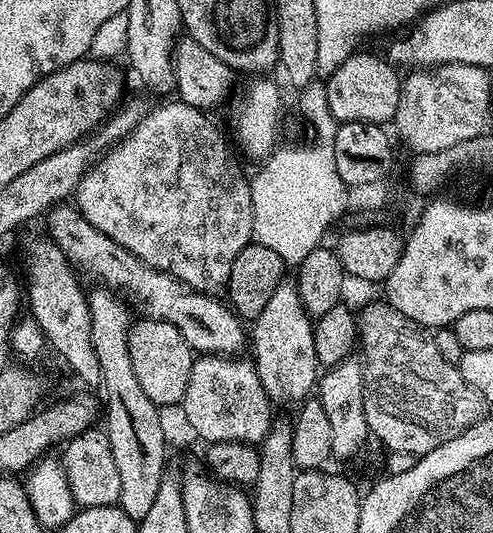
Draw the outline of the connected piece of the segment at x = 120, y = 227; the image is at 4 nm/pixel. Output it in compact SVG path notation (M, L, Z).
M179 101L164 103L161 107L154 107L144 116L144 120L139 123L129 135L121 139L114 147L109 147L82 177L82 181L77 185L74 192L74 205L94 225L96 231L106 233L118 245L122 245L134 257L138 257L146 265L150 265L159 271L170 273L174 278L181 279L187 287L192 287L196 291L205 293L216 293L227 288L230 268L234 265L234 257L242 253L246 244L253 242L252 237L252 194L250 193L250 179L240 168L238 160L232 156L232 151L228 148L228 143L224 140L224 135L208 120L209 116L205 112L198 110Z

